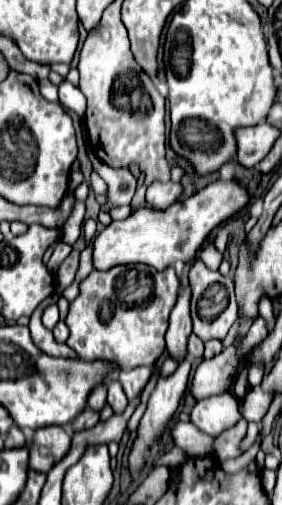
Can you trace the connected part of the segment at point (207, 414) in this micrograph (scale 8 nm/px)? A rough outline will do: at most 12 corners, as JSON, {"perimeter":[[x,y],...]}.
{"perimeter":[[230,392],[198,400],[190,420],[218,436],[240,420]]}

